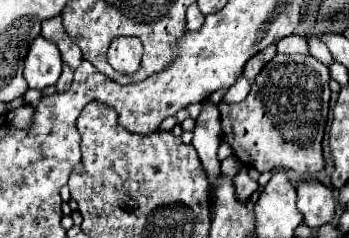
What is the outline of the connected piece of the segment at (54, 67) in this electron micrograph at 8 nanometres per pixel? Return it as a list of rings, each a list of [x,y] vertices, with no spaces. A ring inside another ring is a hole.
[[[37,36],[31,42],[29,52],[25,56],[23,76],[29,88],[43,90],[47,86],[55,86],[55,82],[61,76],[61,66],[63,66],[63,60],[61,60],[59,48],[51,40]]]

